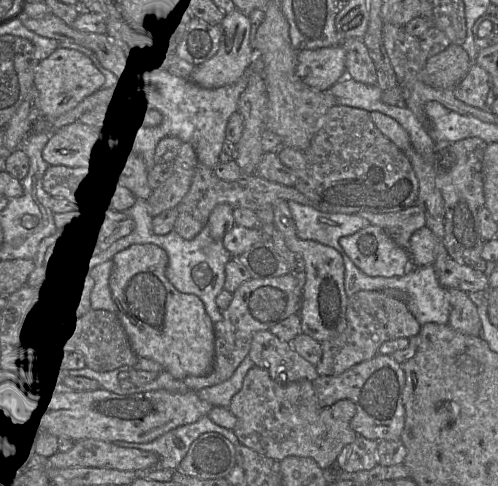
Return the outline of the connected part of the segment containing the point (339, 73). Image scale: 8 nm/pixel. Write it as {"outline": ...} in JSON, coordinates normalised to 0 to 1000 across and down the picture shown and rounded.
{"outline":[[[685,91],[598,107],[594,154],[616,177],[651,187],[697,154],[695,103]]]}

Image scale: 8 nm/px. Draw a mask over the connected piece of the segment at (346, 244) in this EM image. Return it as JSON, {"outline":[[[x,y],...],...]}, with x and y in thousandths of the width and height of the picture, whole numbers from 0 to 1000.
{"outline":[[[741,463],[707,484],[689,486],[681,492],[681,500],[709,541],[743,570],[811,568],[835,549],[827,541],[819,514],[801,506],[761,465]]]}

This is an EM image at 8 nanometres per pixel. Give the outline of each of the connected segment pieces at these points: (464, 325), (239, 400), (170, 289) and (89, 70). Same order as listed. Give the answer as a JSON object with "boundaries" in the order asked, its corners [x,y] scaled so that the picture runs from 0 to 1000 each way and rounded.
{"boundaries":[[[[914,593],[894,595],[904,621],[902,669],[930,687],[966,691],[960,632],[946,619],[942,605]]],[[[514,753],[498,763],[484,800],[468,815],[458,842],[476,860],[466,887],[484,914],[556,949],[576,938],[622,940],[649,967],[659,967],[669,963],[689,922],[711,909],[719,897],[705,879],[705,864],[715,848],[715,835],[705,823],[691,821],[663,837],[645,837],[629,786],[608,780],[562,792],[542,776],[536,761]]],[[[309,500],[269,502],[229,531],[221,566],[221,595],[235,630],[235,650],[259,695],[273,730],[317,745],[351,780],[376,774],[412,774],[426,763],[432,733],[430,665],[418,650],[410,623],[390,605],[359,601],[335,574],[333,516]]],[[[116,97],[68,140],[68,177],[80,198],[84,241],[110,247],[153,220],[169,202],[207,183],[207,156],[179,117],[157,103]]]]}

